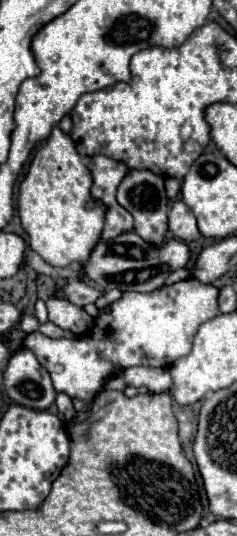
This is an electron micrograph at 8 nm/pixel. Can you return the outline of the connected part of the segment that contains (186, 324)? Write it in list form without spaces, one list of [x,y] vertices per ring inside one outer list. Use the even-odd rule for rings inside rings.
[[[187,278],[149,294],[125,292],[121,300],[111,304],[109,314],[97,318],[97,326],[89,334],[77,340],[55,340],[37,330],[25,336],[23,346],[47,368],[55,392],[63,392],[73,400],[91,400],[111,374],[119,374],[129,366],[169,368],[177,358],[187,356],[199,326],[219,314],[217,294],[217,288],[201,284],[197,278]]]

